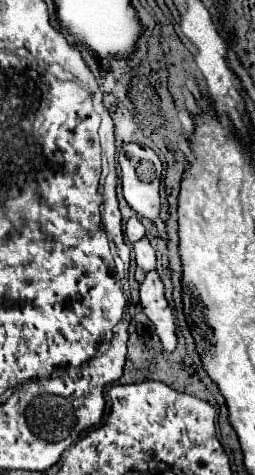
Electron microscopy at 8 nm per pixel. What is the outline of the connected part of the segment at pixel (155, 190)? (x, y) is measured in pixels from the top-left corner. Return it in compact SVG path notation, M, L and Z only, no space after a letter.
M127 143L121 147L119 153L119 167L121 167L121 181L123 181L123 195L133 211L141 217L155 221L161 211L161 175L163 163L149 147Z

